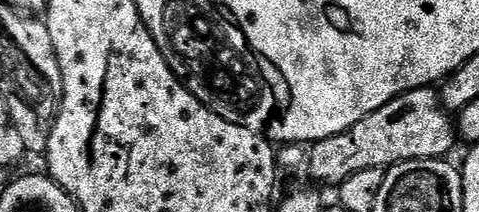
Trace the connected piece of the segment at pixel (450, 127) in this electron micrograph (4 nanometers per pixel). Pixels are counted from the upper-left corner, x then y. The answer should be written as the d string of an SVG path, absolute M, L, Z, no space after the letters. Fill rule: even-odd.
M432 88L411 90L390 100L390 104L378 108L378 112L370 112L346 132L311 143L306 170L312 173L314 181L336 188L354 176L354 172L362 172L362 168L387 168L423 158L443 159L455 142L458 142L458 130L439 93Z

